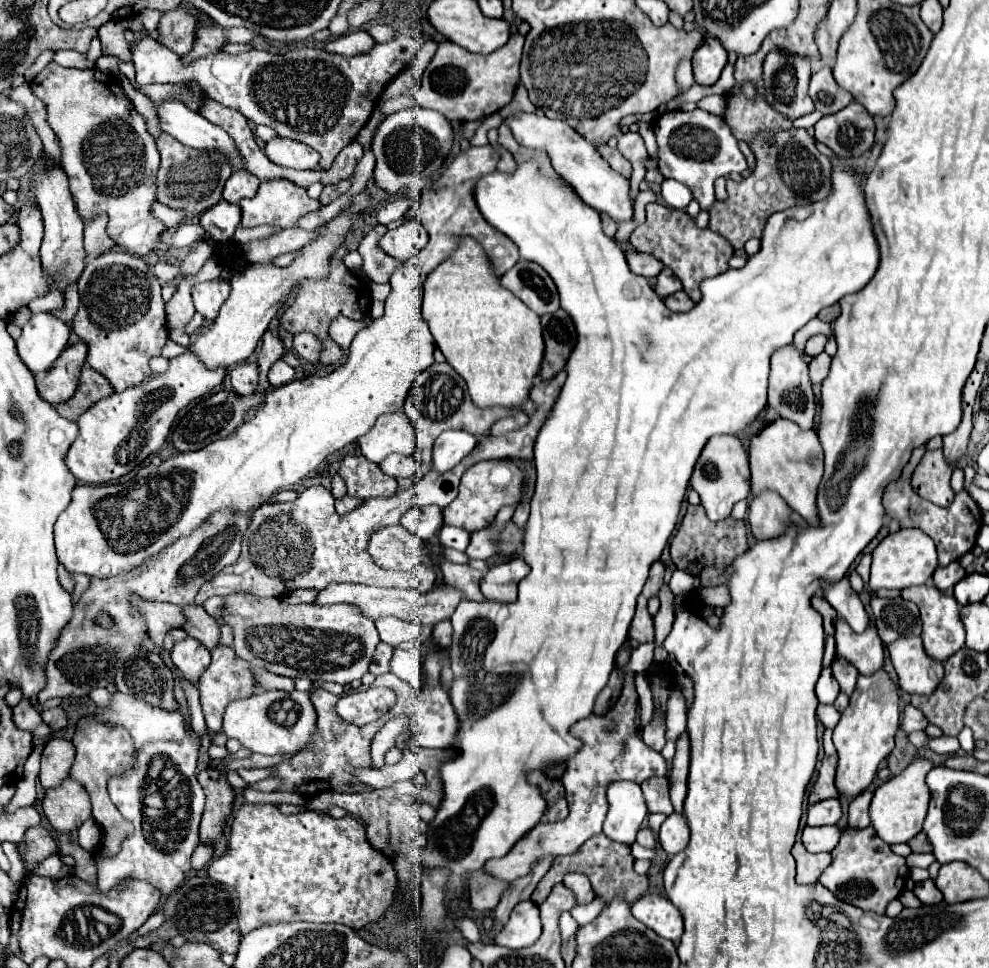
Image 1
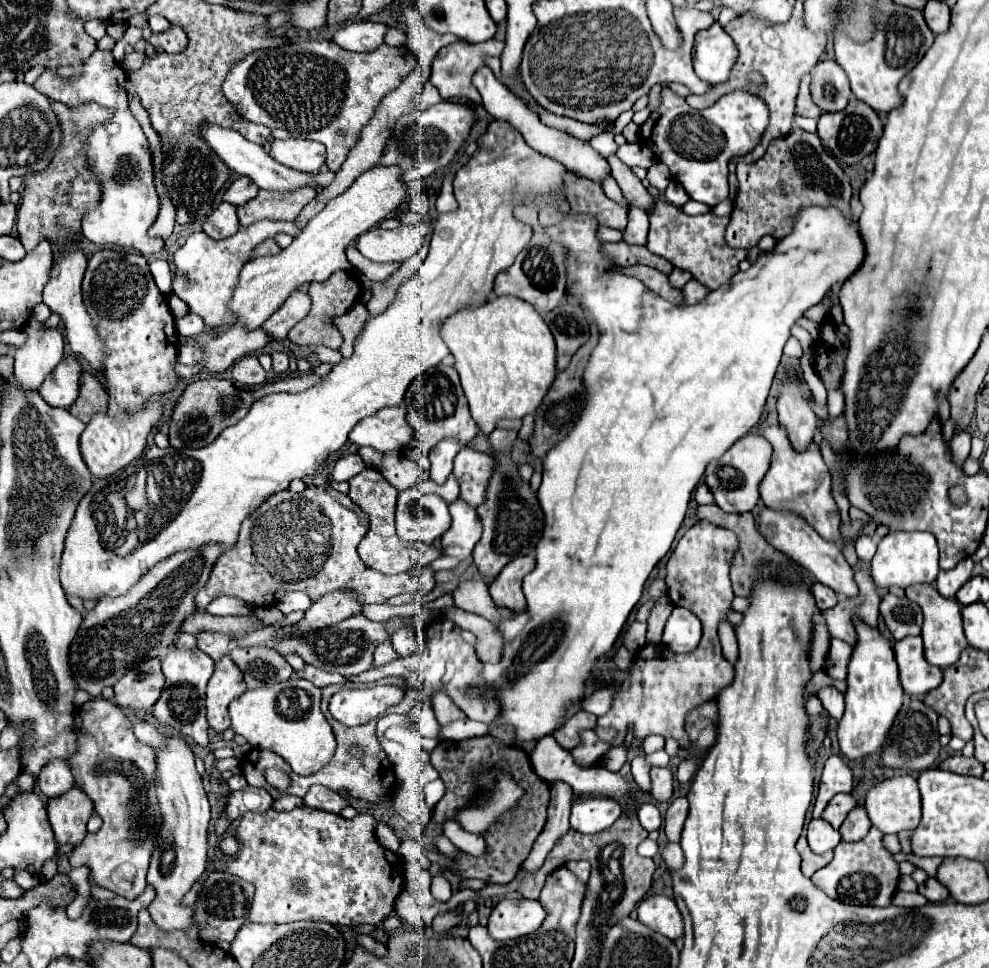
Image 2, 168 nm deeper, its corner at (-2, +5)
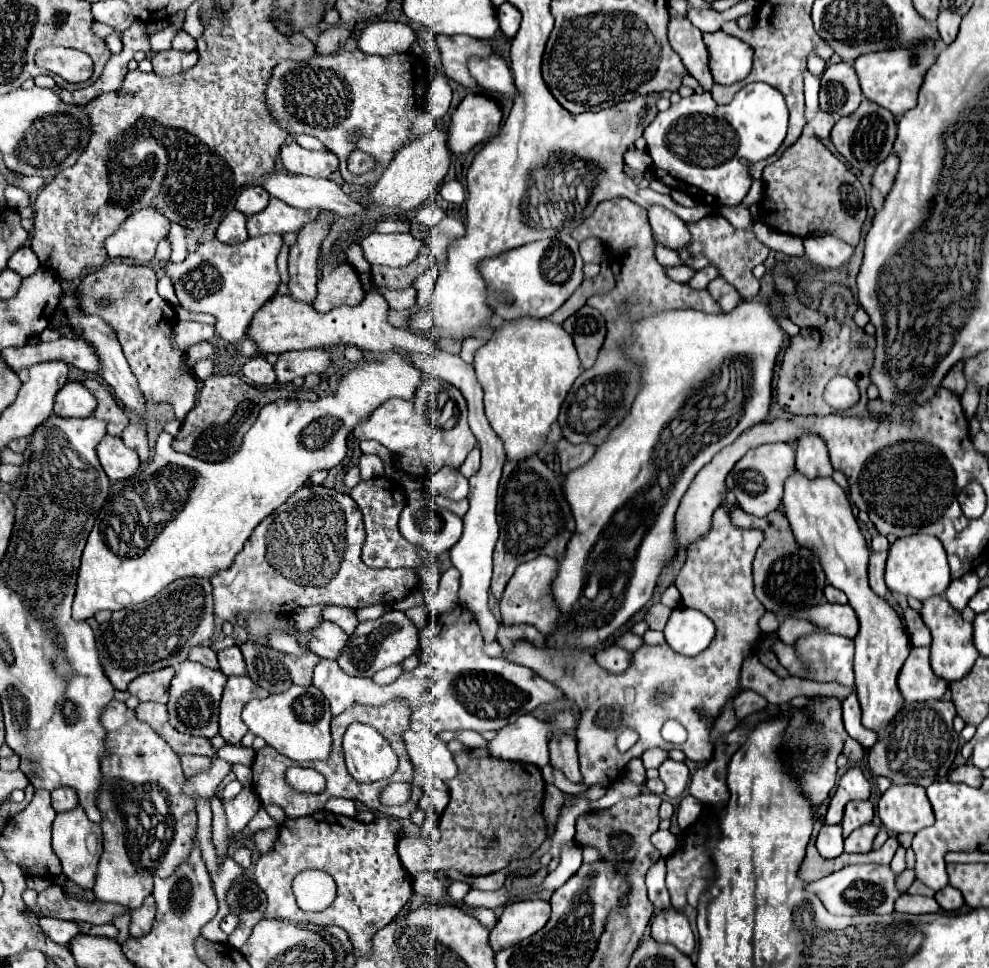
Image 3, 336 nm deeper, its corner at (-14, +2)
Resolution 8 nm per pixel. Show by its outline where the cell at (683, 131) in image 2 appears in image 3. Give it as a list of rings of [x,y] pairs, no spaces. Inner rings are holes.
[[[764,82],[746,84],[726,106],[718,106],[712,100],[710,92],[692,94],[688,98],[682,98],[678,104],[672,104],[666,112],[658,112],[654,122],[644,130],[646,148],[648,148],[648,154],[652,156],[650,172],[656,180],[662,180],[670,188],[676,184],[676,188],[678,186],[684,188],[690,196],[698,198],[708,206],[716,206],[716,208],[734,206],[744,200],[752,184],[746,164],[740,164],[740,162],[742,160],[758,162],[772,156],[784,140],[786,128],[788,128],[786,100],[776,88]]]

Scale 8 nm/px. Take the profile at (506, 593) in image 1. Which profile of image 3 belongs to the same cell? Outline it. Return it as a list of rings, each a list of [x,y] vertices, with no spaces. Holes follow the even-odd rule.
[[[538,556],[532,562],[520,564],[500,600],[500,612],[504,624],[532,624],[540,632],[550,632],[552,628],[556,628],[560,612],[550,596],[550,582],[556,576],[556,572],[558,572],[558,562],[546,556]]]

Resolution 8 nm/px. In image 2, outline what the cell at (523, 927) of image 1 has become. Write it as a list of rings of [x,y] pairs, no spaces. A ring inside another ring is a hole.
[[[502,899],[490,913],[488,935],[492,939],[516,939],[534,933],[544,921],[546,911],[532,899]]]

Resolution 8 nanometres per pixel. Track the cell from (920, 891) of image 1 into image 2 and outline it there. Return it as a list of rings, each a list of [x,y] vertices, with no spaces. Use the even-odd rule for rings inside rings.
[[[930,877],[924,885],[920,885],[920,887],[918,887],[918,893],[922,893],[922,895],[924,895],[928,901],[932,901],[932,903],[946,901],[946,899],[950,897],[948,889],[946,889],[942,883],[938,883],[938,879],[934,879],[934,877]]]

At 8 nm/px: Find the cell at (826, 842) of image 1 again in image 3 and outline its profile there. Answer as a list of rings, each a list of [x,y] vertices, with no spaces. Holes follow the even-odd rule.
[[[824,824],[820,828],[818,840],[816,840],[816,848],[824,858],[836,858],[844,852],[844,838],[842,838],[842,826],[828,826]]]

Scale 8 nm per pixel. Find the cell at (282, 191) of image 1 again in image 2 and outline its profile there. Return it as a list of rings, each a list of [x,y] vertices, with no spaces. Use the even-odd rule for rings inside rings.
[[[304,187],[294,193],[276,193],[276,191],[258,191],[258,195],[246,205],[238,207],[238,219],[242,227],[248,227],[256,221],[292,221],[296,215],[314,199],[316,191]]]

